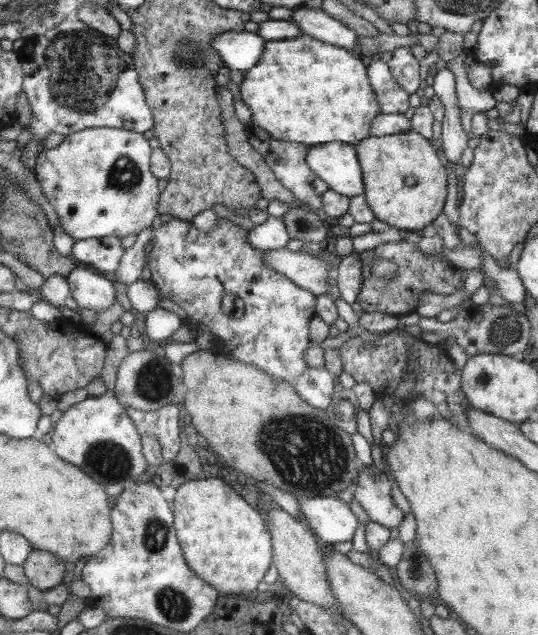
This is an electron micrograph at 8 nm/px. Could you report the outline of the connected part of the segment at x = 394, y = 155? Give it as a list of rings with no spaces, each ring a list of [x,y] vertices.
[[[409,129],[387,136],[367,136],[355,143],[362,167],[362,195],[374,217],[397,230],[429,230],[445,200],[445,168],[423,135]]]

